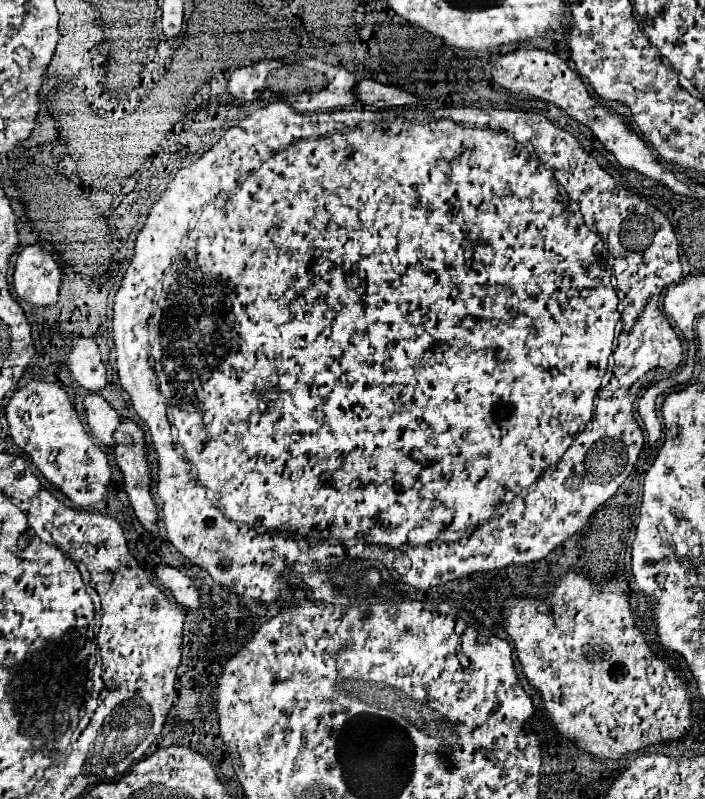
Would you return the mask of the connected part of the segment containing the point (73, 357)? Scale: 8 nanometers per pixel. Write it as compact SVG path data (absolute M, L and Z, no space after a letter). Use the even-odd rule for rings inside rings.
M72 338L72 350L68 354L68 360L68 368L82 388L86 388L88 392L100 392L106 386L106 366L92 338Z

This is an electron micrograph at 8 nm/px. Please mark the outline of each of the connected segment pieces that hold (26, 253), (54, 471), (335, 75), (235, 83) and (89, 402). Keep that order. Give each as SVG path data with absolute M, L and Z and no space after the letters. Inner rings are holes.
M26 246L16 258L14 292L34 306L52 306L58 302L60 266L54 256L40 246Z
M30 382L14 392L6 406L6 418L14 442L30 456L42 476L72 500L76 508L92 508L108 498L112 466L106 452L88 436L72 398L54 382ZM52 454L56 458L52 462Z
M308 58L304 60L304 64L312 70L324 72L328 76L330 84L324 84L326 90L322 92L304 92L300 96L296 96L292 100L292 106L296 106L300 112L324 112L324 110L332 110L332 108L346 108L356 104L356 96L354 96L354 86L356 86L356 78L354 74L350 74L346 68L338 68L332 64L326 64L322 60L316 58Z
M263 60L258 64L246 66L246 68L238 68L228 82L230 94L234 98L242 98L242 100L262 98L262 94L268 90L268 86L266 86L268 72L276 69L278 66L276 62L280 62L280 60Z
M88 394L84 404L86 404L86 418L92 430L92 436L100 440L104 446L114 448L116 440L112 436L120 424L118 412L100 394Z

